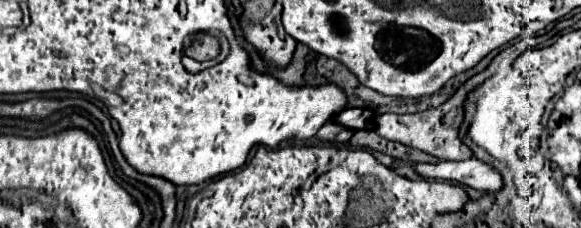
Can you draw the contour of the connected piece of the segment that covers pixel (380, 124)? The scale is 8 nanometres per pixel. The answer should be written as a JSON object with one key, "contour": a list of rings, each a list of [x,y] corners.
{"contour":[[[494,58],[489,66],[482,72],[472,76],[441,106],[425,110],[425,112],[417,112],[417,114],[381,114],[375,118],[375,130],[379,136],[393,140],[393,142],[401,142],[405,146],[423,150],[431,156],[437,156],[439,160],[467,160],[471,158],[471,150],[457,138],[457,128],[463,120],[463,110],[459,114],[459,106],[465,100],[465,94],[473,88],[477,88],[485,80],[491,77],[493,72],[496,72],[503,58]]]}

